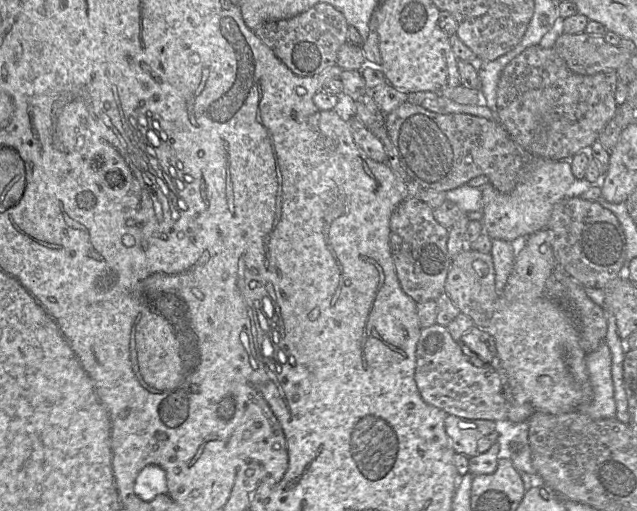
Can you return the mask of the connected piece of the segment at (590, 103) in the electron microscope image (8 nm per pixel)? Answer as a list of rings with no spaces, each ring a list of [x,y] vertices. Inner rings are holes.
[[[539,45],[525,49],[502,71],[497,87],[497,119],[511,139],[526,152],[551,161],[572,158],[579,152],[589,151],[600,134],[613,119],[617,110],[615,92],[619,78],[616,70],[594,75],[572,72],[554,48]]]

